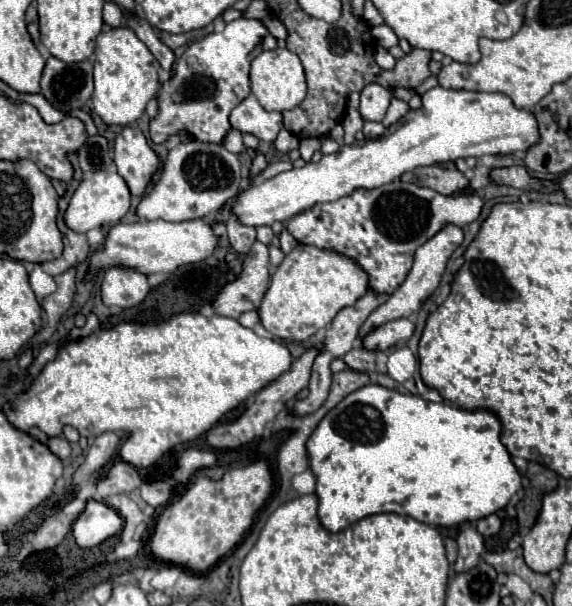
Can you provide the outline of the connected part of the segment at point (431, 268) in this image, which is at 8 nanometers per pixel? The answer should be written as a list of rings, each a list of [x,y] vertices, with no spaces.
[[[446,225],[440,233],[436,233],[430,241],[426,241],[424,245],[420,245],[416,249],[416,257],[414,257],[414,265],[406,277],[406,281],[390,295],[390,299],[386,303],[382,303],[378,309],[374,309],[374,313],[370,313],[370,317],[364,321],[364,325],[360,327],[358,331],[358,341],[362,341],[368,333],[372,333],[376,327],[380,327],[380,323],[388,323],[392,319],[400,319],[400,317],[412,317],[416,315],[416,311],[420,311],[424,299],[428,299],[438,283],[440,283],[440,277],[446,269],[446,263],[448,263],[448,257],[454,253],[454,249],[462,243],[462,229],[456,227],[456,225]]]

